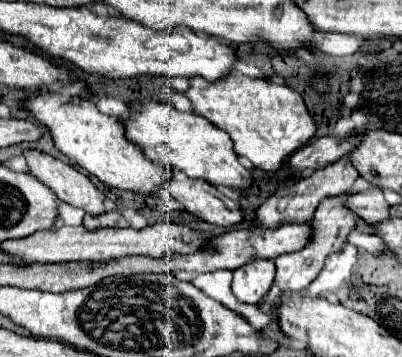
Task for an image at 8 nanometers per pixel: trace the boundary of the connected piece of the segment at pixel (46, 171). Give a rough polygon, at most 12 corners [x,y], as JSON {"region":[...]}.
{"region":[[23,150],[27,172],[63,202],[103,214],[105,194],[77,168]]}

